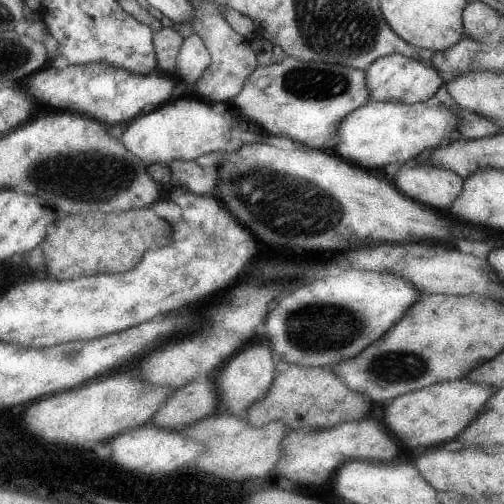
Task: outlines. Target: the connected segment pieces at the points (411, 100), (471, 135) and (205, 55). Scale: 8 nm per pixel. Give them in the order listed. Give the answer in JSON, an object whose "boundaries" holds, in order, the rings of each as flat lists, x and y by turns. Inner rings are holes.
{"boundaries":[[[390,54,377,58,365,72,367,88,373,100,383,102,403,102,403,104,417,104,433,101,433,95,443,80,436,69,431,68,427,62,419,62,401,54]],[[453,100,440,103,445,108,449,108,451,114,459,120,457,122,457,130,462,134,463,139,477,140,477,138,487,138,487,136,493,136,493,134,501,131,501,127,489,122,489,120,485,120,485,118,481,118,481,116,477,116,470,110,465,110,463,107,455,104]],[[194,32,183,39,179,52,177,52,177,70,175,77,183,80,185,84,194,86,199,80,201,72,211,64,209,50,205,48,203,40]]]}

